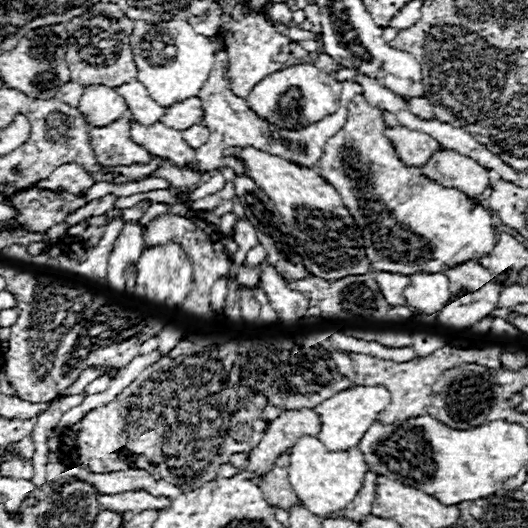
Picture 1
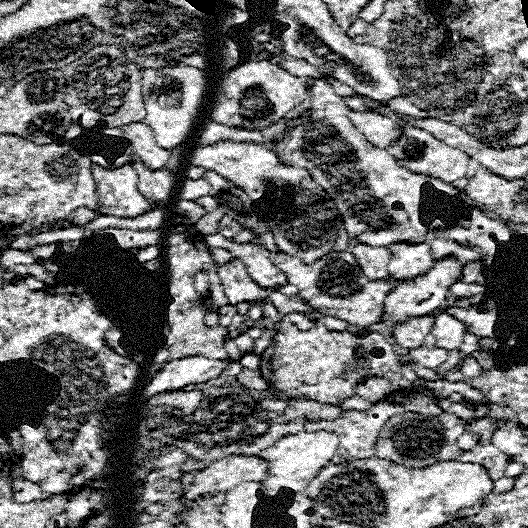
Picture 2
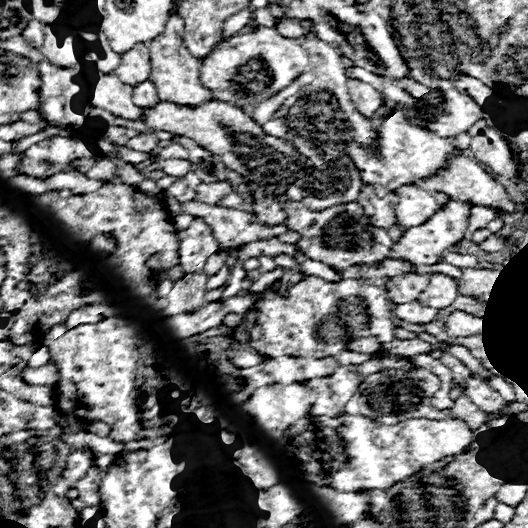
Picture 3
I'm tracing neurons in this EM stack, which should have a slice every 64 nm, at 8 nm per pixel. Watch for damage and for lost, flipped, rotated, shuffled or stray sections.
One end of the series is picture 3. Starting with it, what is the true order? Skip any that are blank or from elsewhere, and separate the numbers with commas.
3, 2, 1

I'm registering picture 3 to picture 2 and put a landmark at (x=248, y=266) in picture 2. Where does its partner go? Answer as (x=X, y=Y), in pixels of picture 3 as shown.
(x=218, y=235)

